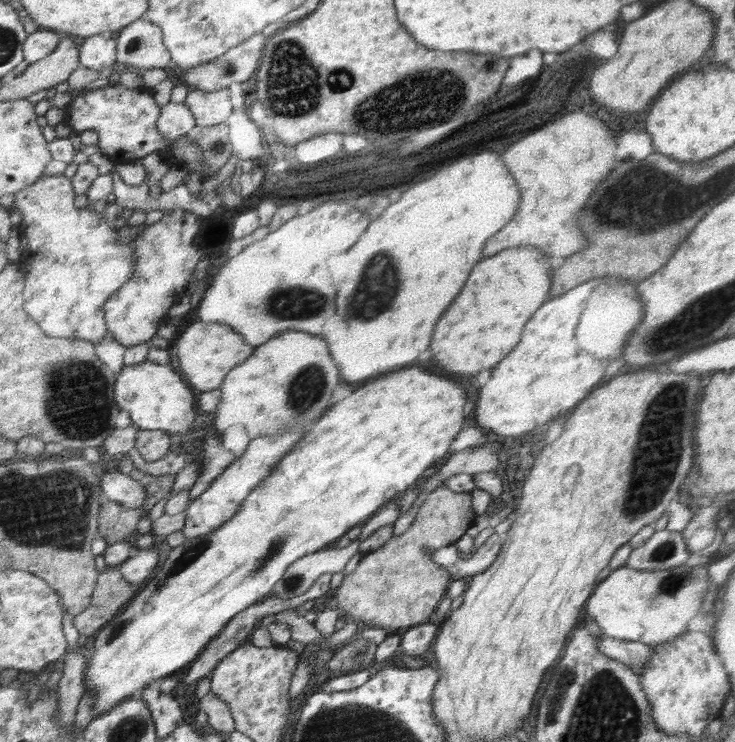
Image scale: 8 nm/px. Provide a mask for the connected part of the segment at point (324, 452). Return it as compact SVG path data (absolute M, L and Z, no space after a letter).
M414 366L414 368L404 367L404 370L396 370L394 374L386 374L386 376L378 378L378 382L370 382L370 384L358 388L356 392L328 408L319 420L310 426L310 429L303 436L303 440L296 446L292 446L287 456L281 459L279 466L271 471L270 477L245 498L239 512L230 521L217 528L206 538L201 536L192 540L187 539L183 545L173 548L156 577L145 583L146 587L141 591L140 596L135 598L119 616L113 618L108 626L104 626L97 637L90 640L85 650L86 657L88 656L88 659L90 659L90 665L88 665L88 671L86 671L86 694L88 692L94 694L94 710L96 710L97 715L95 718L106 714L106 712L110 714L112 708L120 706L122 702L128 702L128 698L140 697L140 693L148 690L152 684L160 684L166 678L177 676L180 668L184 668L184 666L186 668L190 664L194 664L196 659L213 641L214 634L220 634L238 612L242 612L251 604L260 601L260 596L266 596L272 590L272 586L283 577L284 570L290 564L306 556L306 554L312 554L320 548L326 548L326 544L334 543L342 534L346 534L348 530L356 526L358 522L368 520L374 514L374 510L378 510L386 500L394 498L398 492L402 492L410 486L414 487L414 482L420 478L420 474L448 452L448 446L450 446L452 438L464 428L464 424L466 424L466 412L464 412L466 402L468 402L466 390L458 382L454 382L452 378L446 378L442 374L432 374L428 370L422 372L422 368Z

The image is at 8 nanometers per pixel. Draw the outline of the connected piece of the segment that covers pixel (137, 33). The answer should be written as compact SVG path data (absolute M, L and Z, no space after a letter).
M141 18L127 26L117 41L120 64L131 64L145 71L166 68L173 61L163 28L148 19Z

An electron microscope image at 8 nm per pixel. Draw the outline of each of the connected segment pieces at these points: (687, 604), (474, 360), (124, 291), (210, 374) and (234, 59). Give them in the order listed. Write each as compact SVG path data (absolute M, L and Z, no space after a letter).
M705 559L697 566L680 565L666 570L636 570L628 565L617 568L600 581L599 588L587 602L590 622L606 637L623 641L638 641L659 645L674 641L686 633L687 622L702 608L702 598L708 590L708 572Z
M520 246L512 250L504 250L504 254L496 254L486 258L472 270L472 282L464 286L464 294L456 298L456 306L444 314L444 322L436 326L436 342L432 342L432 354L436 358L436 366L444 372L452 372L454 376L472 376L480 370L494 368L502 358L506 358L520 340L524 324L532 318L532 314L544 304L550 286L550 264L546 262L546 254L532 246Z
M176 208L165 214L156 224L147 227L143 234L133 242L138 270L131 280L108 300L106 306L107 324L115 341L119 341L126 347L139 346L156 337L162 325L171 320L168 314L172 306L186 294L188 282L192 280L202 258L206 257L206 252L196 245L196 238L200 236L200 232L202 232L202 219L195 212Z
M197 321L184 334L178 335L174 341L174 348L179 355L181 368L190 385L199 393L218 389L225 377L235 366L240 365L255 352L240 334L236 334L230 326L224 324L208 324Z
M254 34L223 56L188 70L186 83L192 88L210 92L236 86L236 82L252 82L252 74L257 72L264 44L264 36Z

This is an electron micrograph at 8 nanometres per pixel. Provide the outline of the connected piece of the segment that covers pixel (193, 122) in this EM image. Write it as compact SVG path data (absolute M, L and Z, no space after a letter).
M186 101L170 102L163 106L163 116L159 120L159 129L172 142L188 135L198 125L195 112Z

